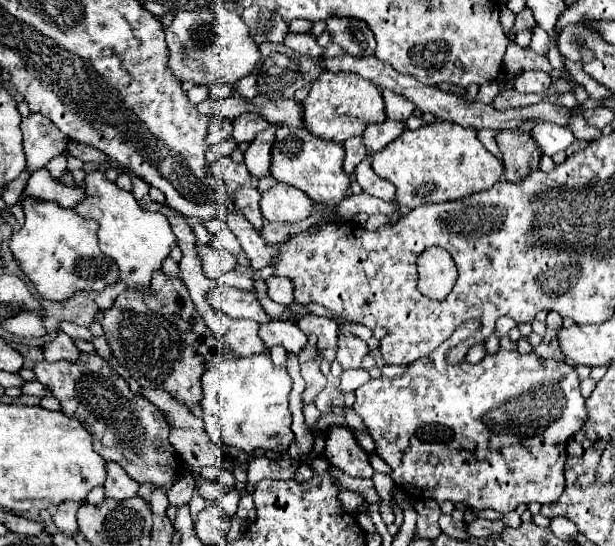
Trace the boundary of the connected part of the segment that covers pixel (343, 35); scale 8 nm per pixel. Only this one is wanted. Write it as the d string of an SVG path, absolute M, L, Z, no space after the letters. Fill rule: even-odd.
M330 17L326 23L328 23L326 29L332 35L334 43L338 43L348 55L354 57L374 55L376 49L374 33L364 21L350 17Z

